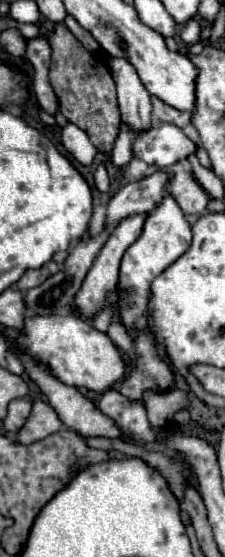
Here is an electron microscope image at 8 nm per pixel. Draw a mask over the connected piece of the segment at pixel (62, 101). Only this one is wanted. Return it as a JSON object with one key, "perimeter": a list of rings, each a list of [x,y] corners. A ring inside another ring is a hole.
{"perimeter":[[[63,22],[55,24],[53,32],[49,32],[47,38],[53,48],[53,58],[49,66],[49,82],[53,86],[53,92],[59,98],[59,112],[69,122],[85,130],[91,142],[97,146],[97,150],[111,152],[113,142],[119,132],[121,116],[119,116],[119,106],[117,106],[115,82],[111,78],[107,60],[97,58],[91,52],[87,52],[81,46],[81,42],[67,30]]]}

